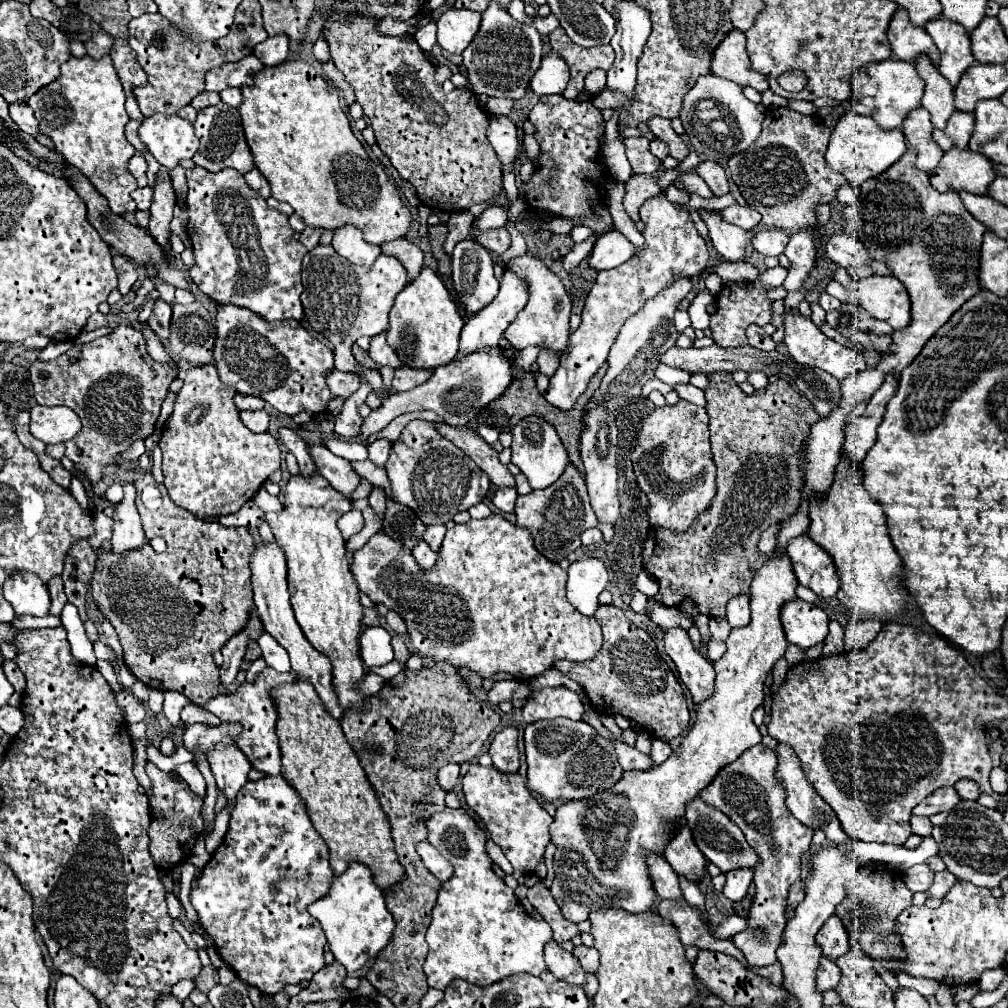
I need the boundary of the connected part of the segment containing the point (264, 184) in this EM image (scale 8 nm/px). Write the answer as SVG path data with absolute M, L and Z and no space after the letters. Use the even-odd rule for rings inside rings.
M258 168L250 170L244 178L246 178L248 186L252 186L252 188L262 196L262 198L270 198L270 184L268 184L268 180L260 174L260 170L258 170Z

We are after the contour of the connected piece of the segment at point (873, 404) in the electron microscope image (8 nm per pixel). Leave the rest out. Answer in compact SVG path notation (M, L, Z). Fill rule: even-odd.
M888 376L888 380L884 380L884 384L874 392L864 414L846 426L846 456L850 464L860 464L866 452L872 448L876 440L876 428L882 422L884 404L894 396L896 388L898 382L894 376Z

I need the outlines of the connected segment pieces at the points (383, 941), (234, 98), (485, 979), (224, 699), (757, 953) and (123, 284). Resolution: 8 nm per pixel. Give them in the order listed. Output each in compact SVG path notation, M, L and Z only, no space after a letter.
M352 862L344 874L336 876L328 896L310 904L308 912L324 928L334 958L348 972L356 972L368 960L376 958L378 952L388 944L396 928L392 914L386 910L386 898L372 880L372 872L358 862Z
M226 88L226 90L220 94L220 98L222 98L222 102L226 102L228 106L234 106L234 108L238 108L238 106L242 104L242 100L244 100L240 88Z
M444 808L442 812L432 814L426 820L426 828L428 842L438 848L438 852L454 866L454 876L444 882L438 892L438 902L432 910L432 922L426 932L426 942L430 946L424 962L428 986L444 990L454 978L462 978L476 986L488 986L520 972L540 976L546 970L542 952L544 944L552 938L552 928L548 922L536 922L530 914L526 914L526 910L514 896L514 890L508 888L504 880L494 874L492 860L486 852L486 832L480 828L478 820L470 816L464 808Z
M264 668L260 674L256 674L254 682L242 682L234 694L230 696L218 696L216 700L210 700L208 706L202 706L216 714L224 722L240 722L244 726L244 732L240 734L240 740L236 740L236 746L248 756L252 762L252 768L264 772L264 774L280 774L280 748L278 748L278 736L276 736L276 720L278 710L276 702L272 698L272 690L280 684L292 684L296 676L292 672L276 672L272 668Z
M756 744L754 748L744 750L736 762L720 768L716 778L698 794L706 804L726 814L762 858L762 864L754 870L756 896L748 914L750 928L732 938L752 966L768 966L776 962L780 932L786 924L784 908L788 888L800 878L800 856L810 850L814 836L814 830L796 820L786 808L786 790L784 782L776 776L776 766L776 752Z
M116 254L114 256L114 268L118 272L118 290L122 294L128 294L138 280L138 266L132 260L128 260L126 256Z

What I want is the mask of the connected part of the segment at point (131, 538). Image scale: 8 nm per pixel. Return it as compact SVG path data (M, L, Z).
M124 484L124 498L120 504L116 504L116 512L114 512L114 536L112 536L112 546L110 550L116 554L128 552L128 550L136 550L140 546L144 546L144 542L148 540L144 534L144 526L140 520L140 514L134 506L134 498L136 498L136 488L134 484Z

